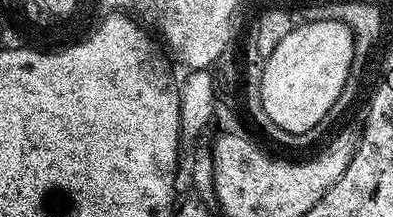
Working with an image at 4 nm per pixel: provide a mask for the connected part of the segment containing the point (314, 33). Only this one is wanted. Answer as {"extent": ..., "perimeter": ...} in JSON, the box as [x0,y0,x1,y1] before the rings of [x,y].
{"extent":[262,21,354,133],"perimeter":[[[307,21],[276,43],[272,55],[262,66],[262,96],[267,122],[286,133],[310,133],[326,121],[333,104],[352,77],[354,32],[341,21]]]}

